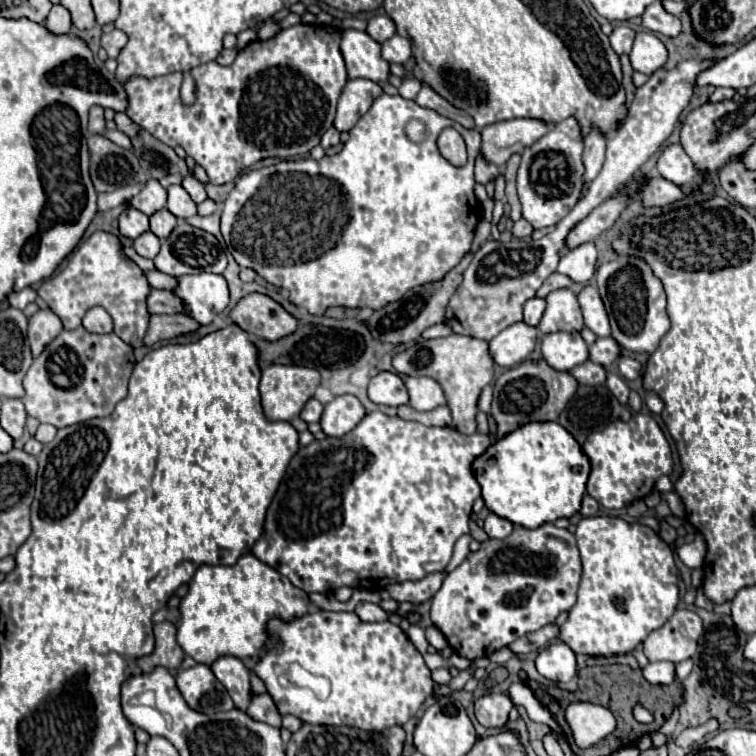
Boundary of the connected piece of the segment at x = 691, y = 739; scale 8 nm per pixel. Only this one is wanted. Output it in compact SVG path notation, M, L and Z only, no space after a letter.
M710 718L706 724L682 731L675 740L675 744L683 748L691 748L694 744L700 743L704 735L718 730L718 726L720 722L716 718Z

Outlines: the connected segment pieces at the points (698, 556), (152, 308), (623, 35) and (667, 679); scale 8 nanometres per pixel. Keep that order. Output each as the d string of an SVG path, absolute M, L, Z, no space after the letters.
M696 534L696 540L690 544L682 544L678 548L674 548L674 552L680 556L680 560L688 566L688 568L700 568L704 562L704 554L706 554L706 542L702 538L702 534Z
M166 290L150 292L148 312L150 314L184 314L184 316L188 316L184 302L180 302L180 298L176 298L174 292L166 292Z
M616 26L608 38L610 38L610 44L612 44L612 48L616 50L616 54L622 56L622 54L628 54L628 52L630 52L632 42L634 42L634 36L636 36L636 34L634 34L630 28L626 28L626 26Z
M652 662L642 672L650 684L672 684L676 680L676 666L672 662Z

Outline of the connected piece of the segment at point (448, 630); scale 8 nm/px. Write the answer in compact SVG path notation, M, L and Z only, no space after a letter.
M542 524L534 530L514 526L506 544L504 540L482 542L478 552L470 552L468 558L444 578L442 588L432 598L432 622L446 636L456 654L468 660L490 656L494 650L512 644L516 638L552 624L560 612L570 610L576 604L580 574L582 562L574 534L556 528L554 524Z

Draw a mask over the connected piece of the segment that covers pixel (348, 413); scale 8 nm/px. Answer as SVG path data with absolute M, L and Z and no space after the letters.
M342 394L324 406L320 426L326 436L340 438L346 432L350 432L364 418L364 414L366 410L356 396Z

